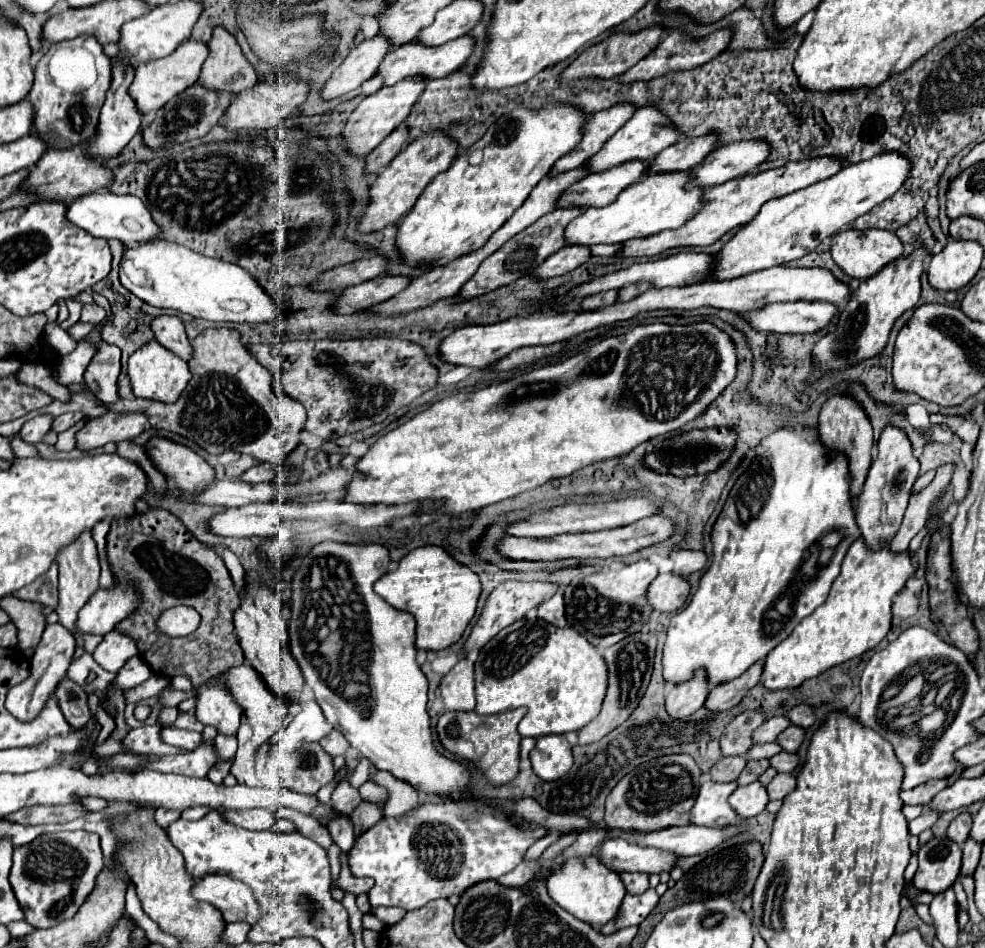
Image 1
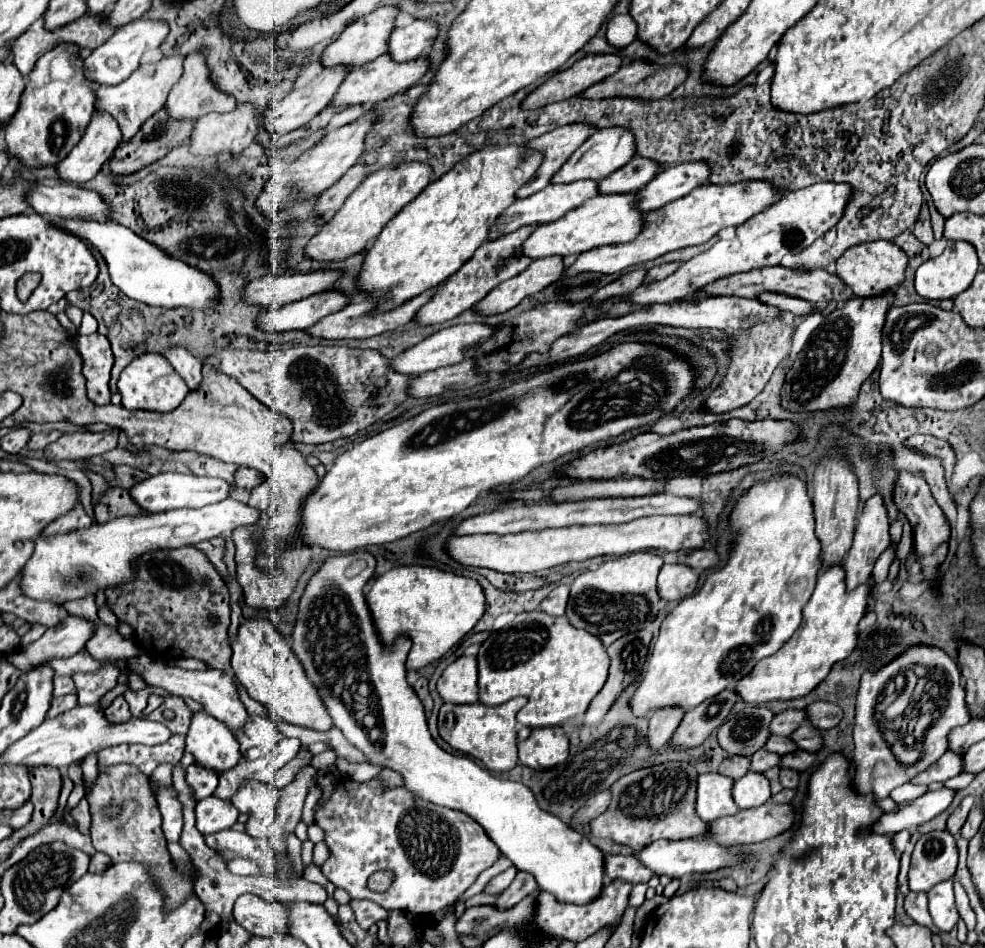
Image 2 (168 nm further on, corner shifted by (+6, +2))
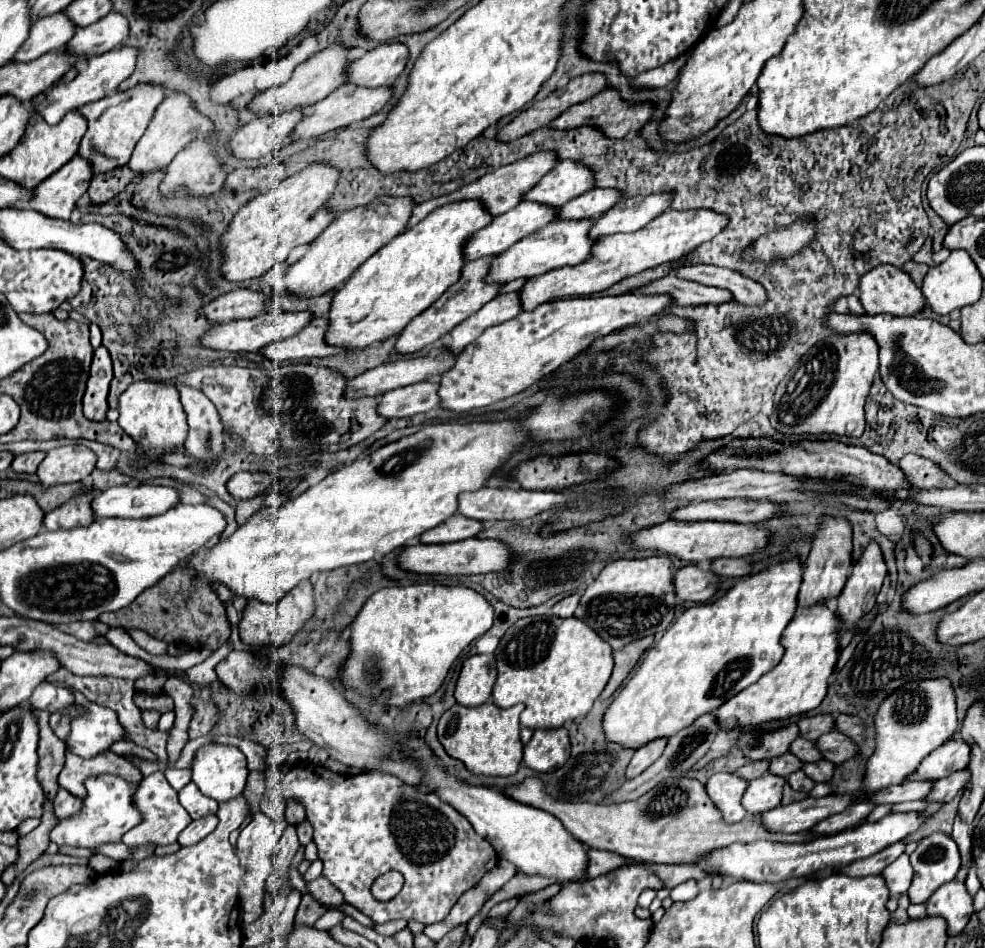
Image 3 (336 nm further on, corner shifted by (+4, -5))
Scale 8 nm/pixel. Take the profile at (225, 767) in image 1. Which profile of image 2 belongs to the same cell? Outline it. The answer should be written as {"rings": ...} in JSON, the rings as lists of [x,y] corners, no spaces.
{"rings":[[[203,799],[203,803],[195,805],[195,827],[199,833],[209,835],[223,829],[231,829],[231,825],[237,821],[239,811],[221,799]]]}

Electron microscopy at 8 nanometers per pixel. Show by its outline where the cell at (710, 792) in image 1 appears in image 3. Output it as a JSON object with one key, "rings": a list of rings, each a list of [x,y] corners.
{"rings":[[[713,774],[709,778],[709,782],[705,784],[705,790],[709,794],[709,798],[713,800],[713,804],[717,806],[717,810],[721,810],[723,822],[741,822],[747,812],[741,806],[741,796],[747,788],[747,782],[743,782],[743,778],[735,776],[735,774]]]}

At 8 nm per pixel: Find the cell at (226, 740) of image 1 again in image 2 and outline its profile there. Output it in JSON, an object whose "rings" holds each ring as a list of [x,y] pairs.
{"rings":[[[195,763],[187,767],[185,781],[187,781],[195,801],[201,801],[201,799],[213,795],[215,787],[217,787],[217,775],[211,775],[211,771],[199,771],[199,767],[195,767]]]}

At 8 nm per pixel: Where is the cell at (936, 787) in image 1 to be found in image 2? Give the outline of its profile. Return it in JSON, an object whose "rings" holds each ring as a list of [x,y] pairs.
{"rings":[[[905,783],[903,787],[897,787],[889,797],[895,801],[895,803],[905,803],[905,801],[911,801],[911,799],[917,799],[919,795],[923,795],[927,791],[927,787],[915,787],[911,783]]]}

